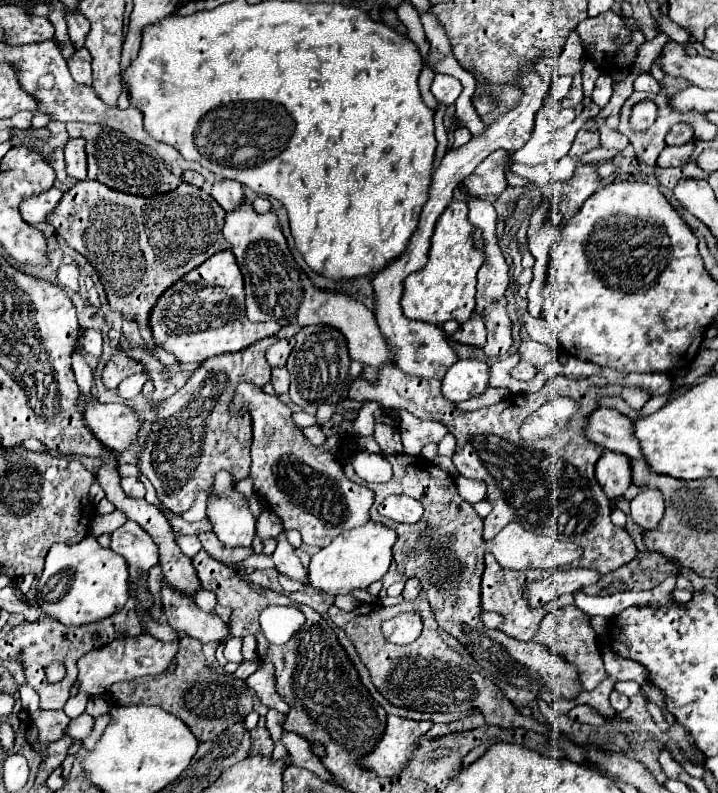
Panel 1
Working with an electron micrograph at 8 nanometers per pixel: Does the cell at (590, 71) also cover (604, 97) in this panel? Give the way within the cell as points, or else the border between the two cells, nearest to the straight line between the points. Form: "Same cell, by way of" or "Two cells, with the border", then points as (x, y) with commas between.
Two cells, with the border (591, 98), (592, 93), (594, 91), (594, 87), (596, 87), (596, 81), (598, 80), (598, 77), (600, 77), (600, 75), (603, 73)

